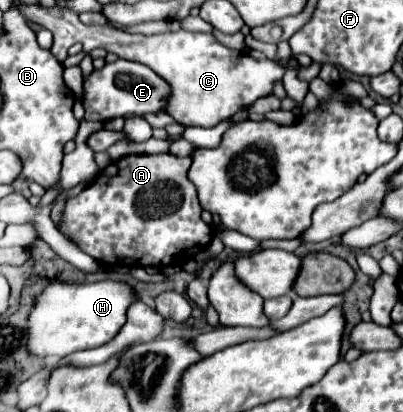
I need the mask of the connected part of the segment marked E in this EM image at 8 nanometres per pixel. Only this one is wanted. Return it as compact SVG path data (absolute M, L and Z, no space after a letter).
M116 59L114 63L106 63L100 71L92 71L84 83L84 91L82 103L86 109L86 121L110 121L114 117L160 113L170 97L170 85L162 81L160 75L142 63L126 59Z

